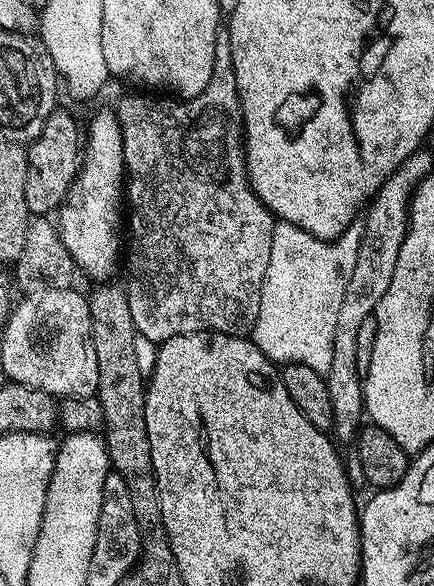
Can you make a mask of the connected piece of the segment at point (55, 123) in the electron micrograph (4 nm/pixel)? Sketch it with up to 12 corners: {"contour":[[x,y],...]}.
{"contour":[[64,108],[25,155],[30,215],[60,211],[83,136]]}

